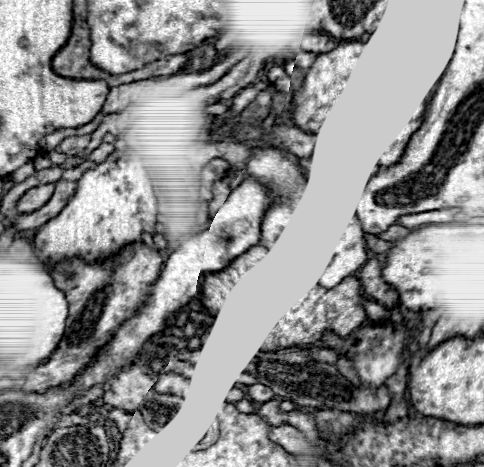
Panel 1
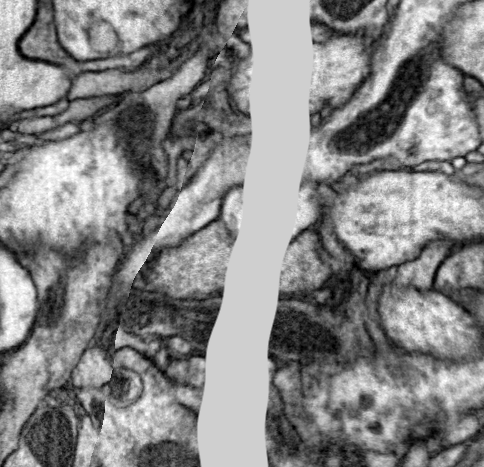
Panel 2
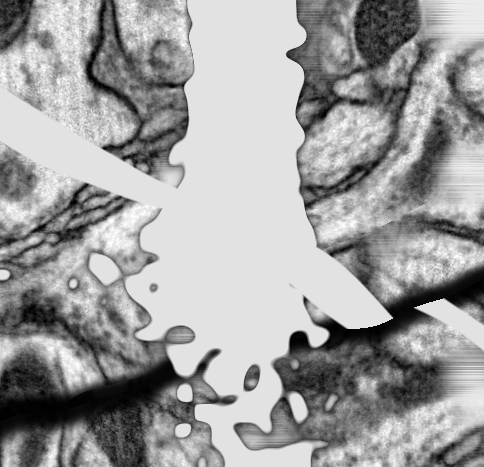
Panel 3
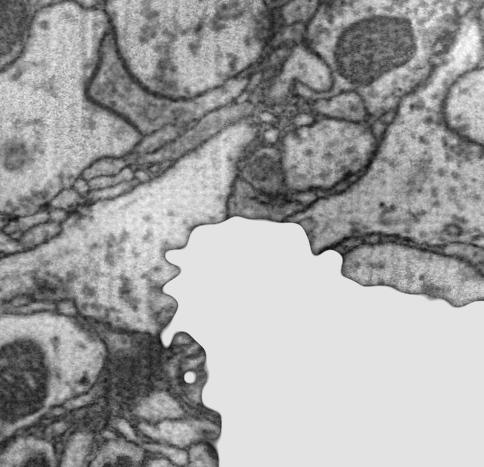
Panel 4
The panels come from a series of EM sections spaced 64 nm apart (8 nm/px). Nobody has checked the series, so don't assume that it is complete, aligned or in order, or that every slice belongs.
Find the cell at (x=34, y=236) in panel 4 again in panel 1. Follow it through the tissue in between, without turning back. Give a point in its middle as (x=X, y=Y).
(x=35, y=197)

